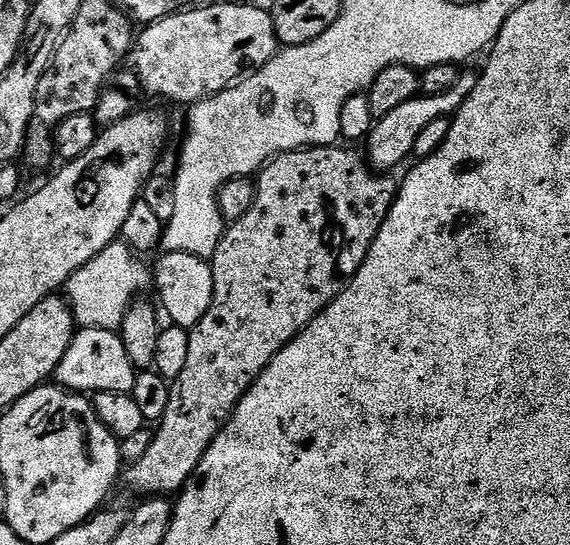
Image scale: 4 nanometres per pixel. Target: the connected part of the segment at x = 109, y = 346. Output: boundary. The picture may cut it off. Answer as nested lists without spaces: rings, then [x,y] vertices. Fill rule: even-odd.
[[[86,326],[77,329],[70,348],[66,348],[66,356],[62,356],[58,364],[54,382],[65,390],[85,396],[95,396],[102,392],[131,394],[137,373],[136,365],[130,356],[126,356],[126,344],[122,344],[117,331]]]

